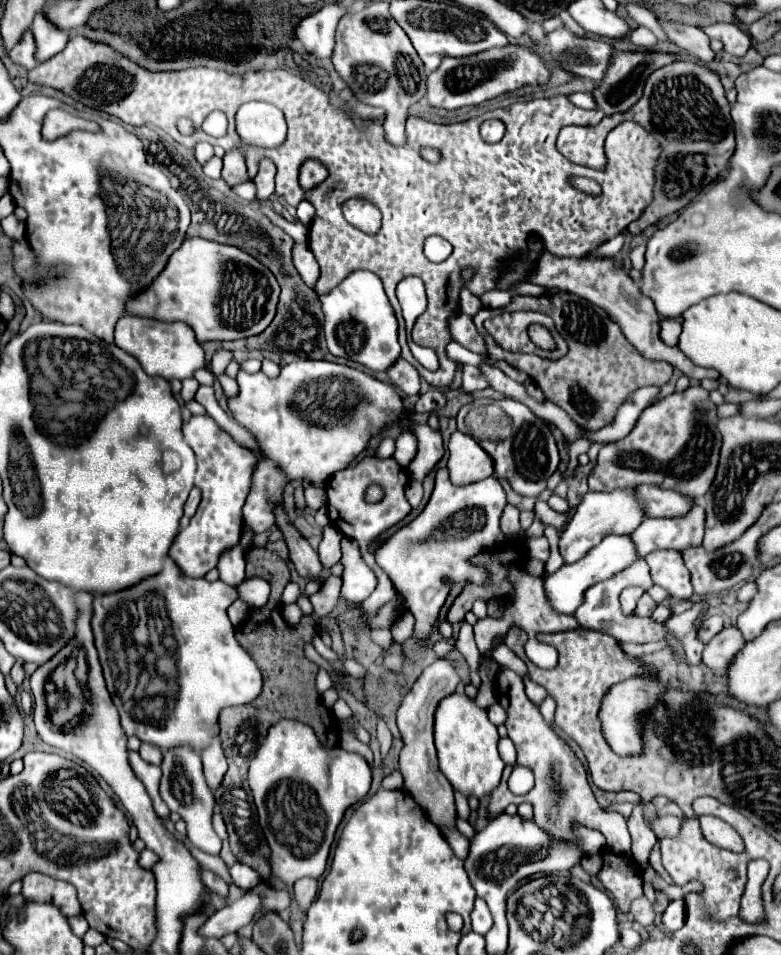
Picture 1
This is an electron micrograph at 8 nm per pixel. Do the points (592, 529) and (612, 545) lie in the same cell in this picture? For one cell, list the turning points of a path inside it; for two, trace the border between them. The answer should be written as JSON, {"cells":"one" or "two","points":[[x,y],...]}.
{"cells":"two","points":[[565,563],[573,564],[578,562],[578,560],[584,558],[592,548],[598,546],[610,534],[630,535]]}

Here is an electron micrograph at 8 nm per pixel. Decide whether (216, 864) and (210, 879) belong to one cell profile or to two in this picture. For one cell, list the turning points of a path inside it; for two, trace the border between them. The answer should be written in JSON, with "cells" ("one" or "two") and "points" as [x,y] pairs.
{"cells":"two","points":[[202,867],[207,868],[208,870],[212,870],[212,872],[216,872],[216,874],[218,874],[218,876],[221,876],[231,887]]}

